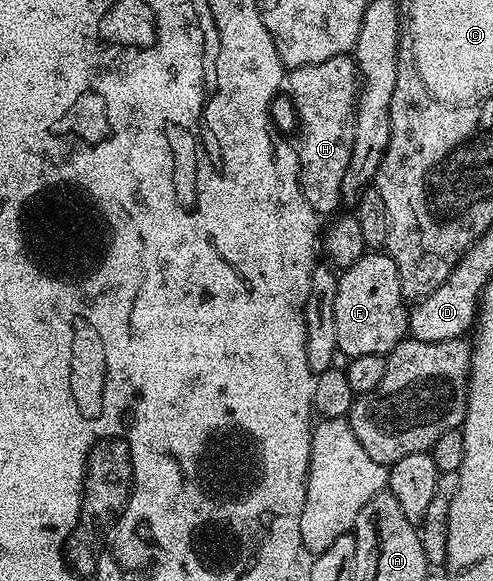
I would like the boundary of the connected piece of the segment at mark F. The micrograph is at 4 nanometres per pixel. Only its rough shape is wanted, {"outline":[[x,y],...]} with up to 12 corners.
{"outline":[[370,250],[338,277],[336,342],[386,356],[408,336],[396,262]]}

